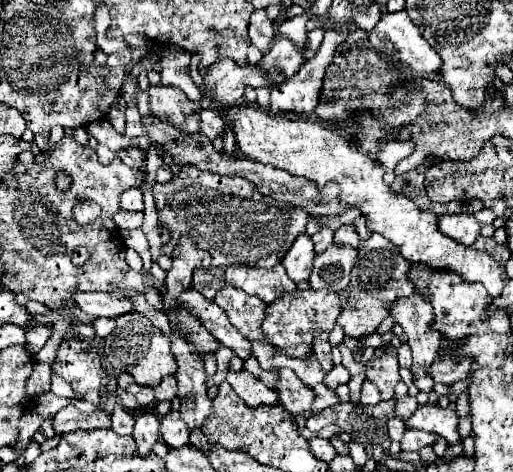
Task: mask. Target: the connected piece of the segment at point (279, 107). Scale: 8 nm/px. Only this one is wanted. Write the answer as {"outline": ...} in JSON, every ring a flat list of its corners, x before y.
{"outline":[[346,23,340,31,326,31,324,41,322,41,322,47,318,49,316,57,310,59,308,63,304,63,304,65,300,67,300,71,298,71,292,79,288,79,288,81,280,83,280,87,276,85,276,87,272,89,270,111,272,111,272,113,304,113,304,115,312,113,314,107,318,105,318,99,320,99,320,87,322,87,324,71,326,71,326,67,330,65,330,61,332,61,332,57,334,57,336,47,338,47,340,43,344,43,348,35,350,35,350,23]]}

